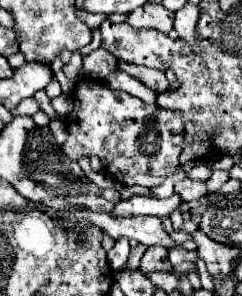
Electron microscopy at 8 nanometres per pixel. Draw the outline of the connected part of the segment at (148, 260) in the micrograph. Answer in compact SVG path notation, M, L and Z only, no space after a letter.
M150 247L144 253L138 271L144 273L144 275L156 273L156 271L164 271L164 273L172 271L172 263L168 261L168 249L164 249L164 247Z

